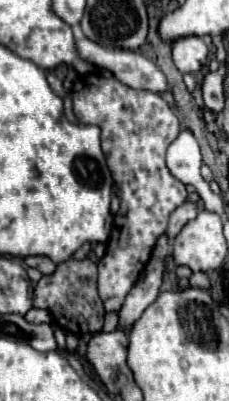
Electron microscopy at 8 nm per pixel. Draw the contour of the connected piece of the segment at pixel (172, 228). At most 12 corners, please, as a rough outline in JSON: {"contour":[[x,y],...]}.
{"contour":[[192,201],[180,205],[168,223],[168,237],[174,239],[180,229],[198,215]]}

